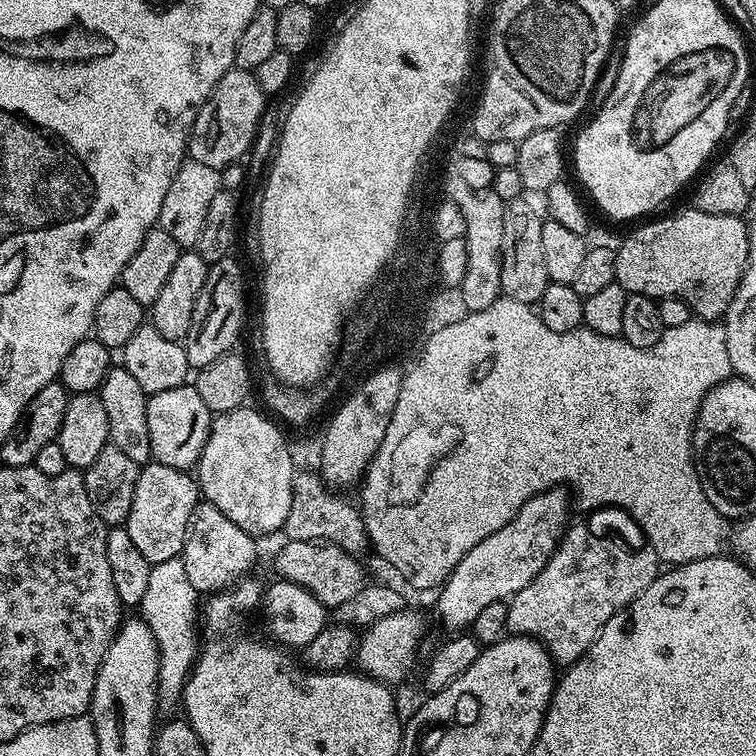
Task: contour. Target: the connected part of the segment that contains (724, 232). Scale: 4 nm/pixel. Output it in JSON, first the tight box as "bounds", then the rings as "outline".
{"bounds":[616,206,748,321],"outline":[[[688,206],[685,212],[676,212],[673,216],[664,216],[661,220],[656,220],[653,224],[644,224],[641,228],[636,228],[621,244],[616,248],[616,283],[621,284],[629,294],[642,294],[653,298],[663,298],[673,296],[682,302],[686,302],[686,306],[690,306],[693,317],[701,320],[719,321],[725,315],[730,306],[730,302],[734,298],[734,294],[740,285],[742,274],[746,270],[746,262],[748,261],[748,225],[739,216],[719,216],[718,214],[706,214],[699,212],[694,206]]]}

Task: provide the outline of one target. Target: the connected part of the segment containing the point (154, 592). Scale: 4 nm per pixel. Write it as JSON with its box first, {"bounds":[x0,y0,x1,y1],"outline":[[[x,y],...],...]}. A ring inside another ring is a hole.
{"bounds":[138,556,202,708],"outline":[[[179,556],[152,566],[150,579],[146,581],[146,594],[138,605],[138,616],[148,623],[158,646],[160,665],[156,691],[159,707],[172,708],[175,704],[177,707],[184,694],[184,681],[196,665],[202,647],[202,636],[198,631],[198,594]]]}

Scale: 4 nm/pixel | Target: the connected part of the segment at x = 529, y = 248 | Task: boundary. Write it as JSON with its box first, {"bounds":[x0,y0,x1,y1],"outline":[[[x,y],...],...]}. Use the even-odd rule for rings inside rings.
{"bounds":[500,198,550,305],"outline":[[[524,198],[513,200],[504,210],[502,250],[500,251],[500,265],[502,266],[500,290],[511,300],[535,305],[542,298],[550,281],[546,274],[546,262],[542,255],[544,220],[526,201],[527,199]]]}

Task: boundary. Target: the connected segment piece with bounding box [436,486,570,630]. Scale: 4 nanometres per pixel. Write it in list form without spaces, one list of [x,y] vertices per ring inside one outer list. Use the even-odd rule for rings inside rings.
[[[560,486],[539,492],[525,502],[522,510],[518,510],[502,530],[494,530],[490,538],[482,538],[482,542],[478,542],[478,546],[474,546],[474,550],[454,566],[436,600],[436,612],[441,622],[452,628],[448,630],[467,629],[474,618],[490,606],[490,602],[507,602],[522,590],[522,586],[530,586],[530,582],[534,582],[569,527],[568,500],[570,504],[569,493]]]

